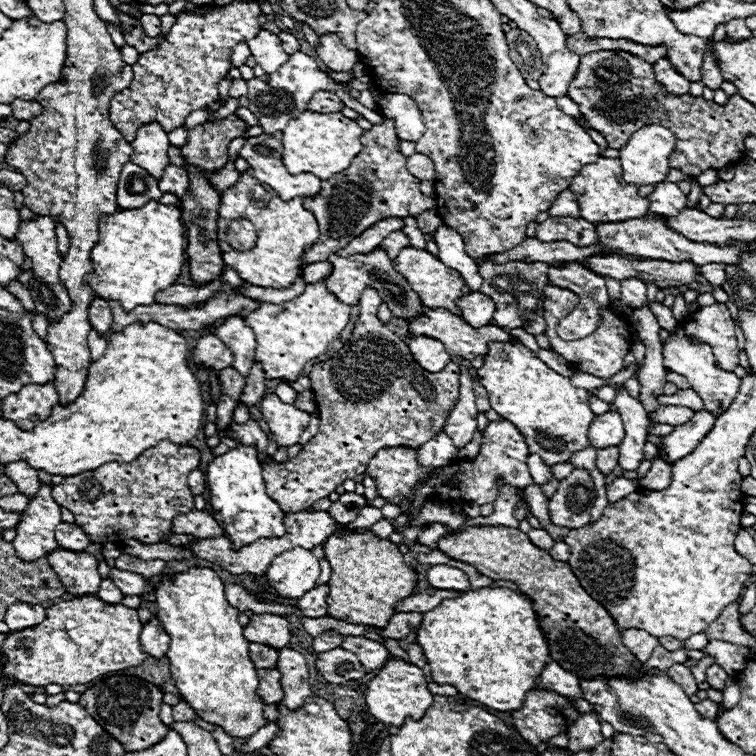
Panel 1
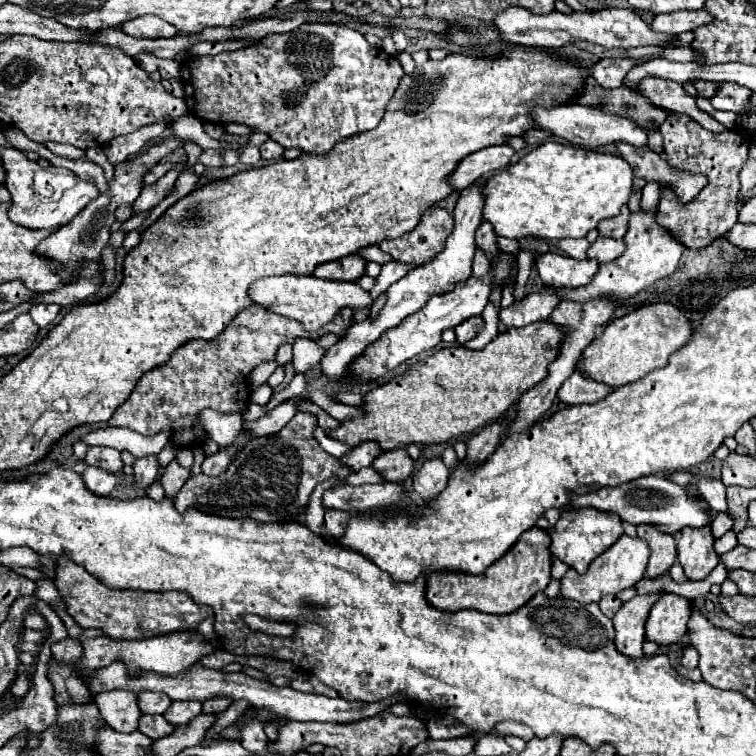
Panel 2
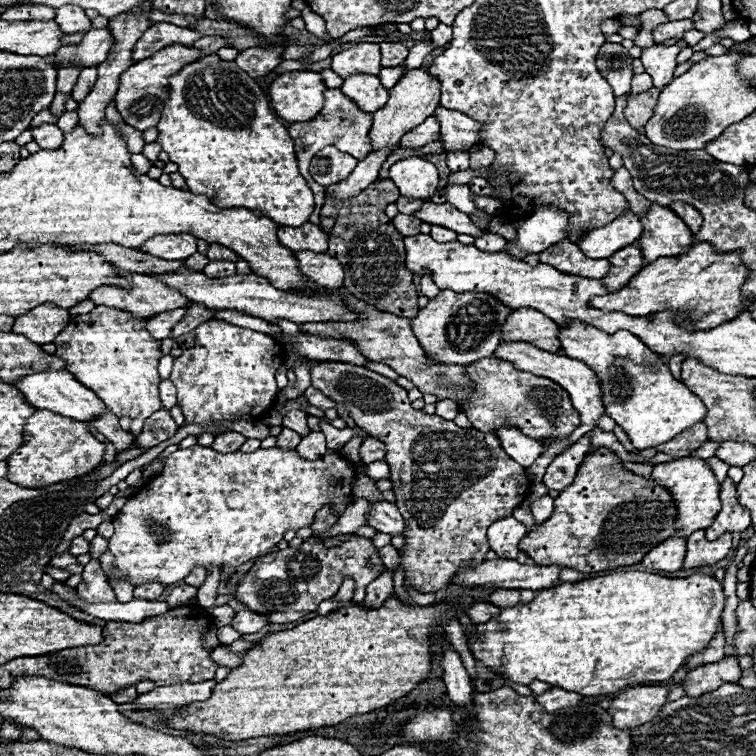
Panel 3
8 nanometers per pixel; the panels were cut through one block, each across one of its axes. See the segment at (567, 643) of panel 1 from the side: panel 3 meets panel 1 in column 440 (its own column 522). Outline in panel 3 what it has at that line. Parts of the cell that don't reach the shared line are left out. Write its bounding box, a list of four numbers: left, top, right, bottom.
[518,448,674,572]

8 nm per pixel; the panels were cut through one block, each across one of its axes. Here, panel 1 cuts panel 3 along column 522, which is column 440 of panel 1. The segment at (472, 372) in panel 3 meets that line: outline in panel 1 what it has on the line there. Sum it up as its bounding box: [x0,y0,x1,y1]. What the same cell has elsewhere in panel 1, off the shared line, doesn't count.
[264,286,460,512]

